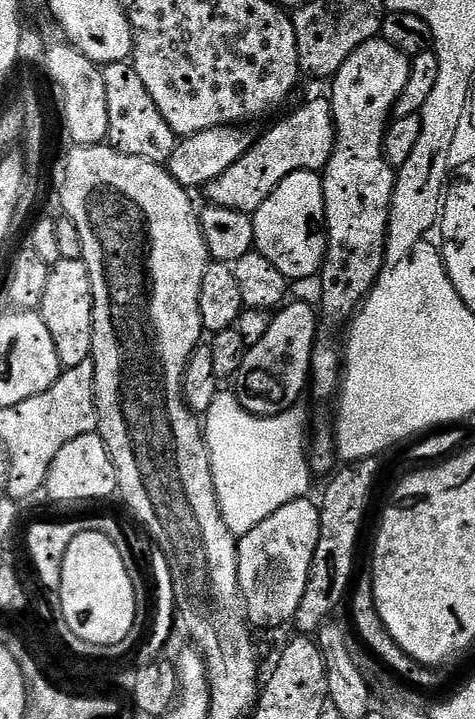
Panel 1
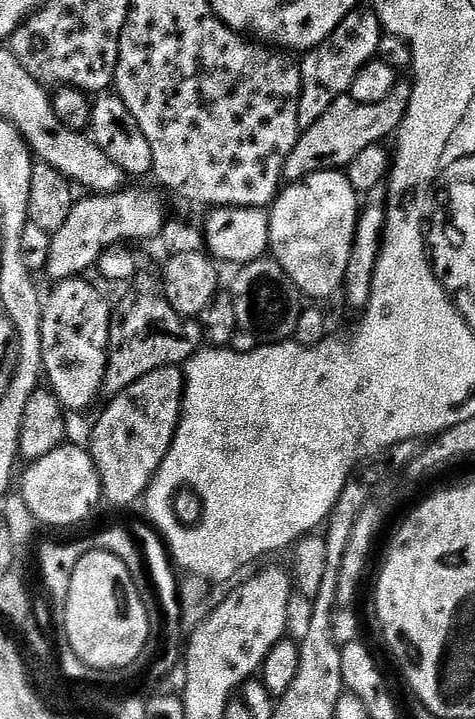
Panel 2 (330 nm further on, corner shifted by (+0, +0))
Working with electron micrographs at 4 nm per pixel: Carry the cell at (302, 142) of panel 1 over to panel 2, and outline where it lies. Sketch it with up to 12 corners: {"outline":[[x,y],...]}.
{"outline":[[411,79],[382,102],[351,94],[301,131],[284,180],[347,169],[395,137]]}

